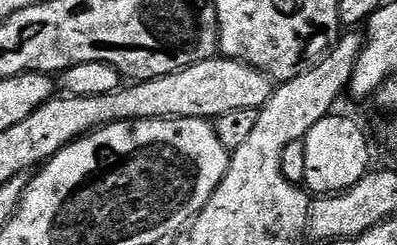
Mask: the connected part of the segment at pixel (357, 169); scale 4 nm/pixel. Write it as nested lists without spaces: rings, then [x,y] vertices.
[[[336,116],[323,117],[318,123],[314,123],[311,131],[304,136],[303,142],[306,147],[304,185],[316,195],[346,191],[370,172],[371,165],[368,164],[371,163],[372,157],[368,154],[367,135],[360,130],[358,122],[351,121],[348,117]]]

